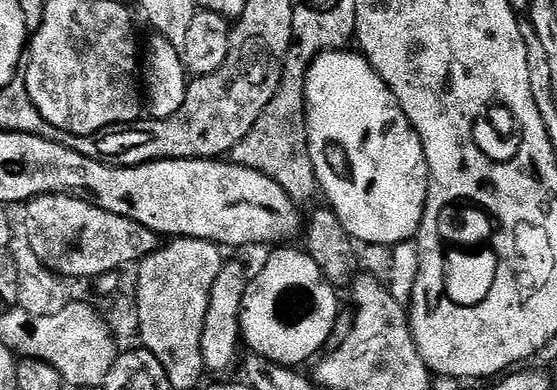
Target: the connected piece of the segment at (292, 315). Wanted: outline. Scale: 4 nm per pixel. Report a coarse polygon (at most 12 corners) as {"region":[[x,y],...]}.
{"region":[[280,246],[249,283],[245,345],[304,366],[340,316],[315,258]]}

